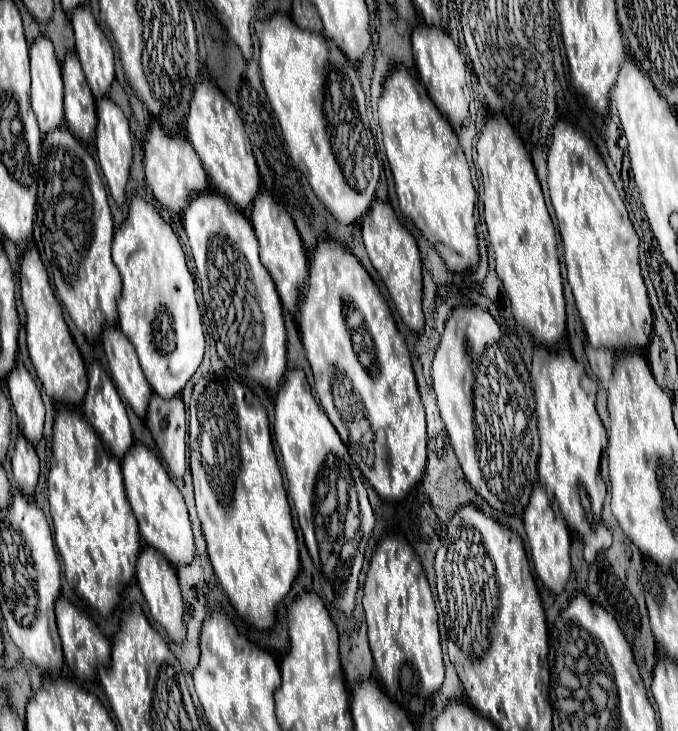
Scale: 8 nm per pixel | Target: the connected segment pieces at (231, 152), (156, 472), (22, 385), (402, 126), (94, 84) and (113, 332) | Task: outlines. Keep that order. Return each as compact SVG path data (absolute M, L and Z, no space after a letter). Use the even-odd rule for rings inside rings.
M201 77L201 81L197 81L191 99L191 109L185 121L189 141L195 147L211 185L229 201L233 201L237 207L245 209L247 205L251 205L259 189L259 171L243 121L233 103L223 95L223 91L213 81Z
M135 443L133 451L129 451L125 459L121 459L121 469L125 477L125 493L139 521L139 531L143 541L149 547L155 547L159 553L163 553L173 567L191 563L195 555L195 543L193 543L187 505L181 491L175 487L163 463L159 461L159 457L147 445Z
M23 359L17 361L15 369L9 375L7 381L9 397L13 403L13 409L19 419L21 433L37 445L43 435L43 423L45 423L45 405L41 399L41 391L37 389L33 377L29 375L27 367L23 365Z
M405 67L395 69L385 79L377 115L401 211L421 229L423 237L435 245L451 271L475 267L479 261L473 215L477 195L453 127L437 111L419 79Z
M89 3L77 7L71 15L71 25L75 31L75 51L83 65L87 83L95 99L103 99L115 79L115 57L109 39L99 29Z
M105 327L101 339L109 361L111 377L121 397L143 419L149 405L151 387L141 371L141 365L137 363L137 353L133 351L133 345L129 343L129 339L125 339L125 335L121 335L119 327Z

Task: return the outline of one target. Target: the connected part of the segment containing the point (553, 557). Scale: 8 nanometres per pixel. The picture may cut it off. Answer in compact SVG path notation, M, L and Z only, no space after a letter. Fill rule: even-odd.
M537 485L533 489L529 505L523 515L523 523L525 523L531 557L533 557L539 579L553 593L561 593L563 585L567 583L567 579L571 575L571 561L569 561L571 533L569 533L569 527L565 527L565 519L561 519L561 511L557 511L557 507L553 507L553 501L549 499L549 495L545 495L545 487Z

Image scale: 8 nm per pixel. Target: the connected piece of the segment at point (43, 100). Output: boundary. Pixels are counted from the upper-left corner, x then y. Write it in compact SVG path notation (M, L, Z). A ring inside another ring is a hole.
M39 35L31 49L31 103L41 133L63 125L63 81L53 43Z

